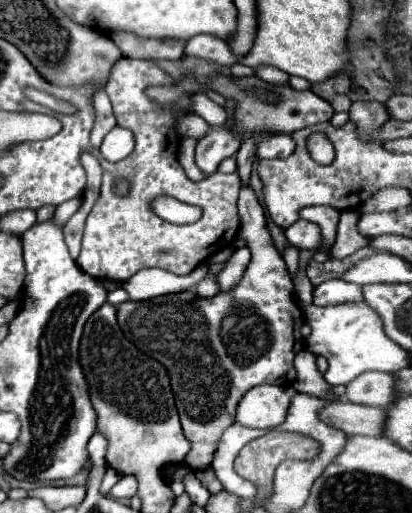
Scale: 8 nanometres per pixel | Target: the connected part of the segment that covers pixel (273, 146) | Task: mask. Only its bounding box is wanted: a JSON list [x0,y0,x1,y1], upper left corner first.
[257,134,295,158]

